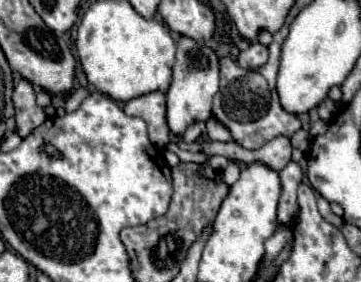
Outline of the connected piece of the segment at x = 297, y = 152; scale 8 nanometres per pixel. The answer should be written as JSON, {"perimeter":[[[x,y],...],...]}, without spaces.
{"perimeter":[[[300,129],[290,137],[290,143],[292,143],[292,159],[300,161],[300,159],[306,157],[306,153],[312,145],[312,137],[304,129]]]}

